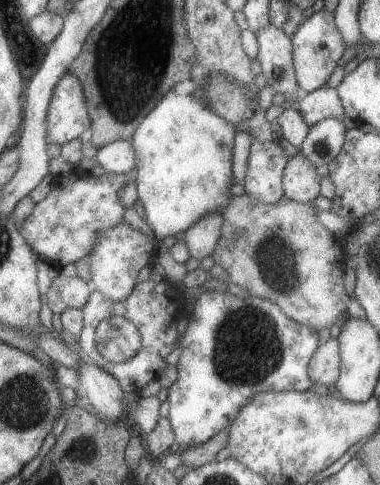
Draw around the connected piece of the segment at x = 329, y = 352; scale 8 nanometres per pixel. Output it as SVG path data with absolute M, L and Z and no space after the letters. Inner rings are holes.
M329 338L324 344L318 345L307 364L307 375L314 384L334 385L339 375L339 342Z

